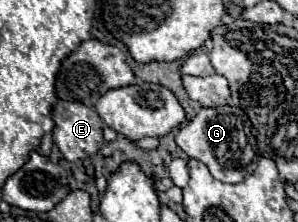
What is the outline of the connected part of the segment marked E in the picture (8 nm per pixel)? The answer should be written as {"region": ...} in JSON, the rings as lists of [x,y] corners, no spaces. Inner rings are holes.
{"region":[[[56,102],[52,108],[54,144],[70,162],[88,158],[104,144],[102,118],[80,102]]]}

